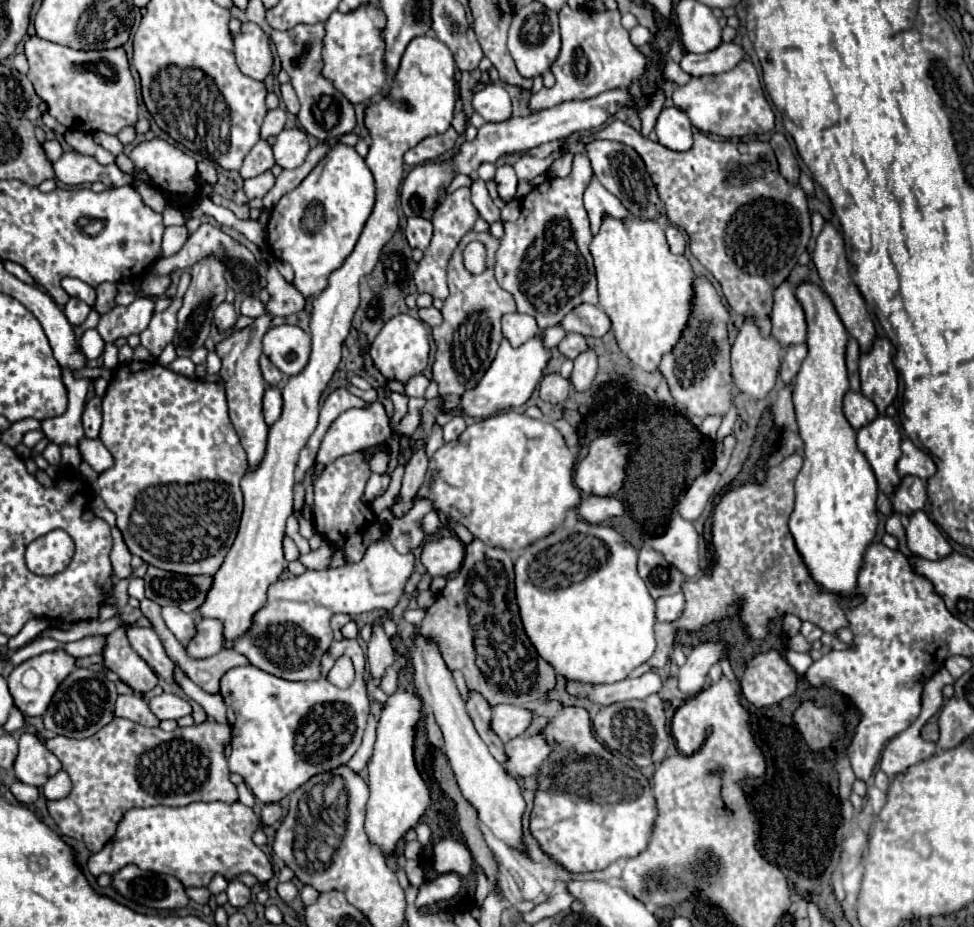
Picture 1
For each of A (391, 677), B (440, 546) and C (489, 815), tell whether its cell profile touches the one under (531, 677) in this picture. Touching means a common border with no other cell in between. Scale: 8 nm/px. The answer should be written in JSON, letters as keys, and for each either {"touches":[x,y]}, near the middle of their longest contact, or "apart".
{"A":"apart","B":{"touches":[461,562]},"C":{"touches":[438,650]}}

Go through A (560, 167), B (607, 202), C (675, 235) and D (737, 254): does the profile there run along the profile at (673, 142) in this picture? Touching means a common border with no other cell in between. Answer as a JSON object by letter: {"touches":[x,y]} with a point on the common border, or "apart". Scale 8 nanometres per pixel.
{"A":"apart","B":"apart","C":"apart","D":{"touches":[677,151]}}

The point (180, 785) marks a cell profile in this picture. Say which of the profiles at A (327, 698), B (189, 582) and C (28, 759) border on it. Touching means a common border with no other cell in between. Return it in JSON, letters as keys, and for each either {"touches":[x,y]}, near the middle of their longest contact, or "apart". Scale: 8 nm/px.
{"A":{"touches":[230,732]},"B":"apart","C":{"touches":[53,753]}}

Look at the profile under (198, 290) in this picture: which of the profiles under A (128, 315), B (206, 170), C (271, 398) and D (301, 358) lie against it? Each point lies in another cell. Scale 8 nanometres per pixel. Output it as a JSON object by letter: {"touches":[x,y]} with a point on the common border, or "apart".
{"A":"apart","B":"apart","C":"apart","D":"apart"}

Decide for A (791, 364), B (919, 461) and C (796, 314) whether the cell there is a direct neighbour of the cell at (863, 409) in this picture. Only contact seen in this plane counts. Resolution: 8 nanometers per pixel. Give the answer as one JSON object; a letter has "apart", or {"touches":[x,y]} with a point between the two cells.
{"A":"apart","B":"apart","C":"apart"}

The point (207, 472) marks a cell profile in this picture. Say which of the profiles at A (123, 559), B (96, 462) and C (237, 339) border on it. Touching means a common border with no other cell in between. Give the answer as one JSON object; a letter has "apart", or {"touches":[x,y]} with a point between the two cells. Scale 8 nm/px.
{"A":{"touches":[123,541]},"B":{"touches":[109,453]},"C":{"touches":[234,427]}}

